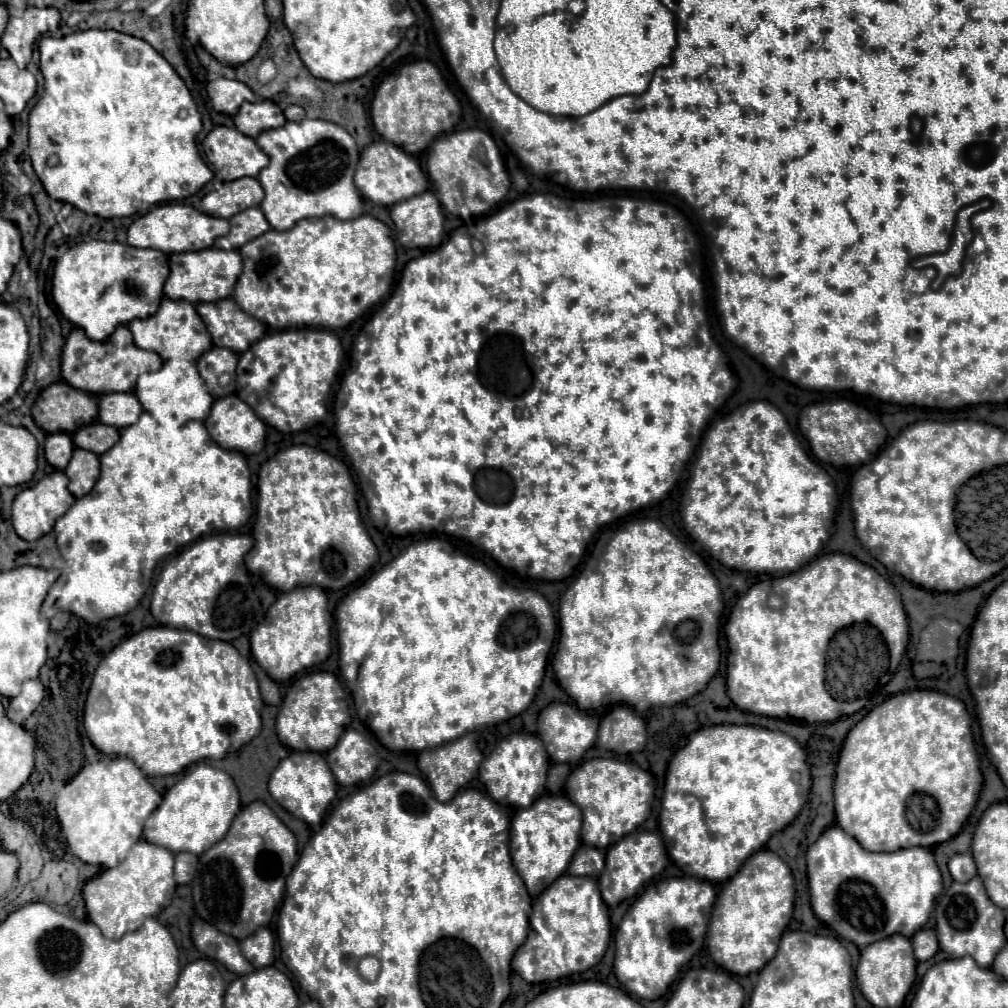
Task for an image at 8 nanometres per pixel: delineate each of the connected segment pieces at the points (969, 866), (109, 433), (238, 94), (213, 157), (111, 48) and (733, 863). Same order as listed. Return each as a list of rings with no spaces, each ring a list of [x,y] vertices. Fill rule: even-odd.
[[[962,852],[962,854],[952,856],[948,862],[948,868],[950,868],[950,874],[956,882],[968,882],[970,878],[976,876],[976,864],[974,864],[974,858],[970,852]]]
[[[92,422],[90,426],[84,426],[80,428],[72,440],[78,448],[84,448],[84,450],[90,450],[94,454],[104,454],[106,450],[110,450],[120,438],[120,432],[118,428],[114,426],[102,426],[100,422]]]
[[[218,78],[206,86],[210,104],[216,112],[234,116],[244,102],[256,102],[256,94],[238,80]]]
[[[218,126],[202,142],[206,160],[216,172],[216,178],[228,182],[244,176],[256,178],[264,166],[268,166],[268,156],[258,148],[254,138],[244,136],[236,128]]]
[[[84,30],[84,32],[74,32],[70,36],[61,38],[43,37],[38,43],[38,52],[40,55],[39,67],[44,74],[44,94],[42,94],[38,106],[34,106],[30,112],[28,148],[34,172],[40,178],[40,182],[50,198],[68,202],[74,208],[78,208],[86,214],[92,214],[92,216],[124,218],[124,216],[134,216],[138,212],[146,212],[148,210],[146,204],[152,206],[152,204],[166,202],[166,200],[188,198],[212,180],[214,174],[204,164],[204,160],[200,158],[198,148],[196,148],[196,136],[202,130],[202,118],[192,100],[192,94],[186,88],[186,84],[182,82],[182,78],[174,72],[174,68],[148,42],[122,34],[122,32],[116,32],[116,30]]]
[[[720,724],[700,728],[668,764],[660,812],[660,834],[666,850],[684,874],[708,882],[726,882],[750,854],[766,846],[774,832],[784,830],[798,816],[808,800],[810,786],[804,750],[792,736],[760,726]]]

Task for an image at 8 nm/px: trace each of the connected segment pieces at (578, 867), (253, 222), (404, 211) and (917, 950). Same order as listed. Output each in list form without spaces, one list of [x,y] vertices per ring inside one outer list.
[[[580,846],[570,862],[568,874],[572,876],[590,876],[590,878],[598,878],[602,874],[605,866],[605,854],[598,848],[592,846]]]
[[[260,208],[242,210],[234,218],[230,218],[230,234],[226,238],[218,238],[214,242],[214,246],[222,248],[222,250],[224,250],[224,246],[236,250],[236,248],[244,246],[246,242],[262,236],[268,230],[270,230],[270,224],[264,218]]]
[[[432,190],[394,204],[390,216],[406,248],[438,248],[444,239],[444,216]]]
[[[918,930],[918,934],[914,934],[914,938],[912,938],[912,946],[914,946],[914,954],[920,962],[930,960],[938,952],[936,932],[934,930]]]

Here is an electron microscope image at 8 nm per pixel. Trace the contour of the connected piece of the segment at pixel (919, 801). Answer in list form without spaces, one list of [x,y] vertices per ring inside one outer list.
[[[912,690],[912,692],[900,692],[892,698],[888,698],[886,702],[882,702],[880,706],[876,706],[866,718],[862,718],[846,736],[844,740],[844,748],[836,766],[836,778],[834,778],[834,804],[836,804],[836,824],[846,830],[850,836],[854,836],[860,846],[868,852],[896,852],[900,848],[912,848],[912,846],[936,846],[940,842],[946,842],[950,838],[954,838],[962,824],[966,822],[966,818],[970,816],[972,808],[976,806],[980,788],[982,788],[982,774],[980,774],[980,766],[978,766],[978,756],[976,753],[975,743],[972,740],[972,732],[970,732],[970,716],[966,712],[966,706],[956,700],[950,698],[948,694],[942,692],[934,692],[934,690]]]

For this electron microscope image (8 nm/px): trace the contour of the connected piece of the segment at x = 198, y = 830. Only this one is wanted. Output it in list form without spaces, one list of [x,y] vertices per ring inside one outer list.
[[[198,762],[191,765],[184,778],[164,794],[162,804],[144,824],[144,838],[174,854],[192,852],[200,856],[226,836],[226,830],[238,810],[240,794],[234,780],[224,770]]]

